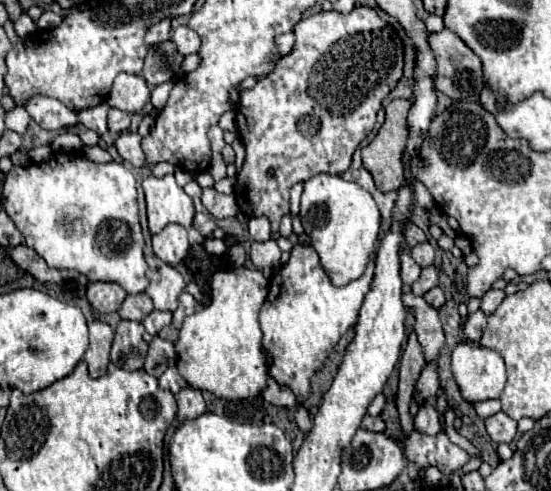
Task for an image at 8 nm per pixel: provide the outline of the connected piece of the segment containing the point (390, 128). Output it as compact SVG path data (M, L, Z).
M392 99L386 105L386 121L380 127L378 135L372 139L370 145L366 145L362 149L362 165L364 169L368 169L374 177L374 183L380 191L396 191L402 183L404 183L404 165L402 165L402 153L404 153L404 145L406 145L406 137L408 137L408 129L406 129L406 115L410 109L410 101L406 99Z

